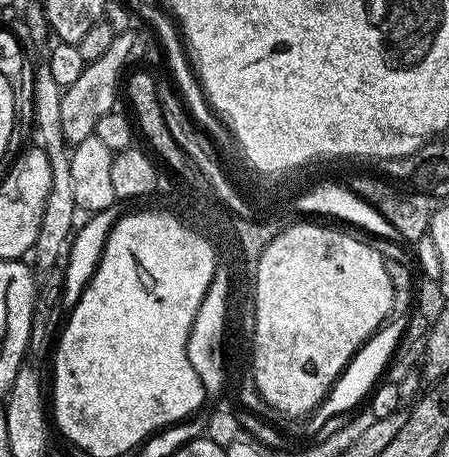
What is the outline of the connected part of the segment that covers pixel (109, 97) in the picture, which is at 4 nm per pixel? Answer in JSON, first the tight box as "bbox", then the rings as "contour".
{"bbox":[60,33,135,144],"contour":[[[134,33],[116,34],[113,44],[109,44],[109,52],[101,56],[101,60],[88,62],[87,67],[81,72],[79,79],[71,86],[66,87],[60,96],[61,128],[68,143],[74,144],[85,140],[97,128],[97,120],[111,110],[116,109],[115,89],[121,86],[119,73],[127,66],[131,53],[135,50]]]}

